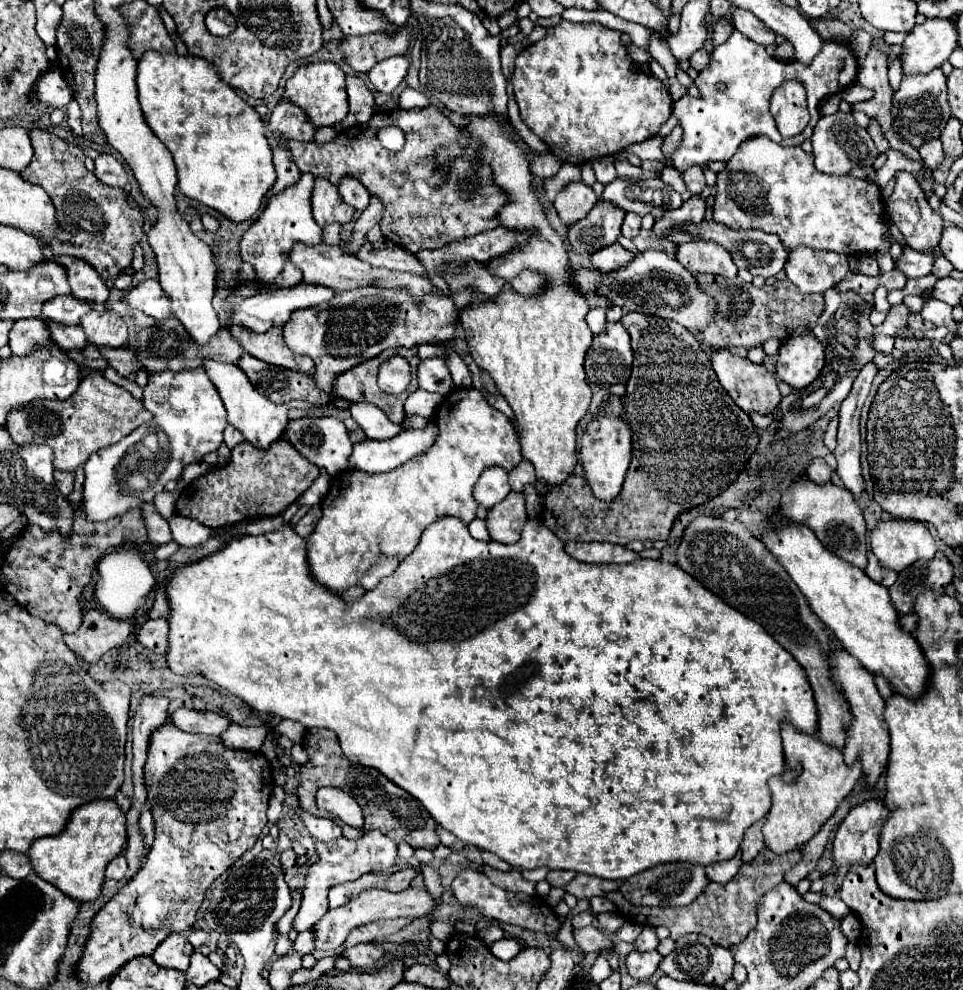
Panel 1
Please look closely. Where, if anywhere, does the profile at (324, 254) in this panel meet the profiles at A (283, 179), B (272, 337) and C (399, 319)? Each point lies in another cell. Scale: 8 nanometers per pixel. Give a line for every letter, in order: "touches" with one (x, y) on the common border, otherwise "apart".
A: apart
B: apart
C: touches (394, 287)

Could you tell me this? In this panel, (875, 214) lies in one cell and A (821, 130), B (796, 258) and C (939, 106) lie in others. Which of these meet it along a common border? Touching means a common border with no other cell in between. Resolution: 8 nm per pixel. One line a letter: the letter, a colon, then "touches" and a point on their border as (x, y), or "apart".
A: touches (824, 172)
B: touches (820, 249)
C: apart

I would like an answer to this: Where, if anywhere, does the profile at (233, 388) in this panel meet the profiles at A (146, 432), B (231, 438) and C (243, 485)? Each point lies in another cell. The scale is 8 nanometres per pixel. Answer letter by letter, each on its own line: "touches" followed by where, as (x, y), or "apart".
A: touches (216, 391)
B: touches (237, 430)
C: touches (258, 446)

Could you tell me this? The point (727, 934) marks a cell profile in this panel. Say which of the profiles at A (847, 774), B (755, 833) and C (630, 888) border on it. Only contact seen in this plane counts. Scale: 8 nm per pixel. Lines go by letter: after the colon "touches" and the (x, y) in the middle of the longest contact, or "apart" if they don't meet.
A: touches (778, 852)
B: touches (755, 857)
C: touches (660, 906)

